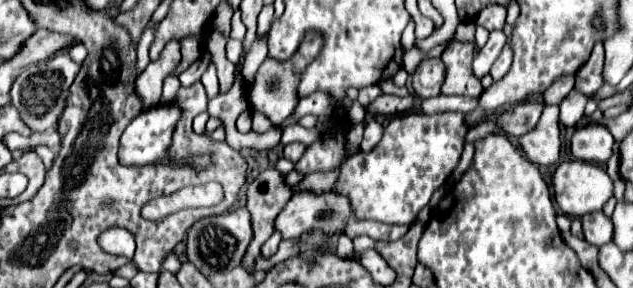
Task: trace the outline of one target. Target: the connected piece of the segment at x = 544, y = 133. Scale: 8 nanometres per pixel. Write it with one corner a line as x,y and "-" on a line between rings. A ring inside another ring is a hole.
544,106
542,122
538,122
538,126
532,132
518,136
518,146
532,164
556,164
560,158
558,106

